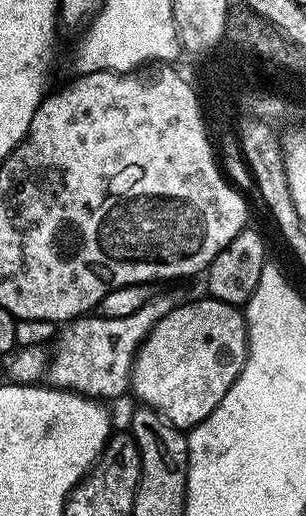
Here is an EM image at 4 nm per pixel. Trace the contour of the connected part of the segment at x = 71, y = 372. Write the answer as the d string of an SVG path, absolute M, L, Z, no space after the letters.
M163 292L160 296L159 293L152 295L147 304L137 310L137 314L129 314L126 318L84 314L64 323L53 340L55 353L54 350L50 353L46 379L56 388L67 388L83 396L112 402L131 387L135 351L143 345L144 338L154 324L161 322L165 314L175 309L176 303L177 297L173 293Z

